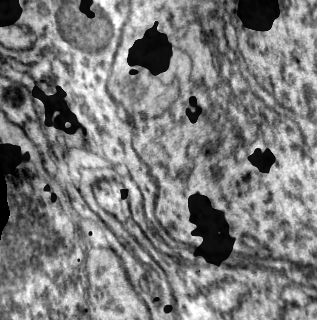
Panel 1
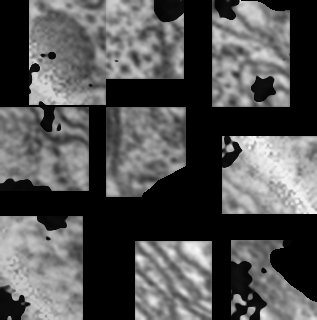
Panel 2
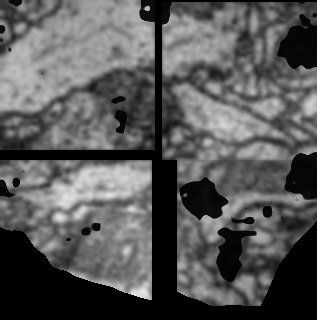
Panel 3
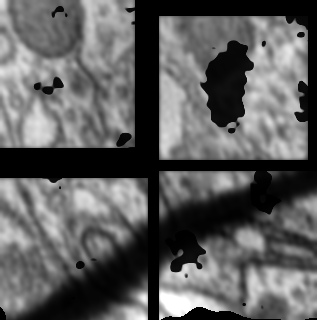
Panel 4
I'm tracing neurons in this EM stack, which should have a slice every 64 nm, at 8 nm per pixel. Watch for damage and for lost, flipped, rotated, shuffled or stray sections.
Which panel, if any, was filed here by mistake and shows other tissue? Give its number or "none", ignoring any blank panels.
3

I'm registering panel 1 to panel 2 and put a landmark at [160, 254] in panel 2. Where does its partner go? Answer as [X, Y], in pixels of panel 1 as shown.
[113, 233]

